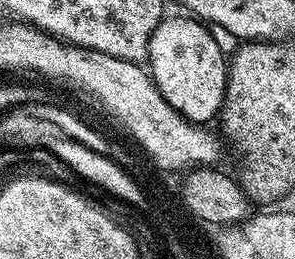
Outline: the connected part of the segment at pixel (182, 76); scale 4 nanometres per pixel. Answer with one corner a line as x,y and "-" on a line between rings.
192,16
184,18
165,17
154,28
148,45
146,69
151,74
158,92
188,122
208,124
219,115
224,103
228,83
226,51
218,48
211,29
203,21

